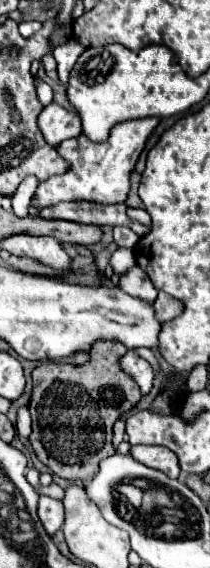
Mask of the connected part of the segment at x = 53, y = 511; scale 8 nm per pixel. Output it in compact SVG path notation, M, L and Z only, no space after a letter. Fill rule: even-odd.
M41 497L39 499L39 519L49 535L55 535L63 525L63 503L59 499Z

